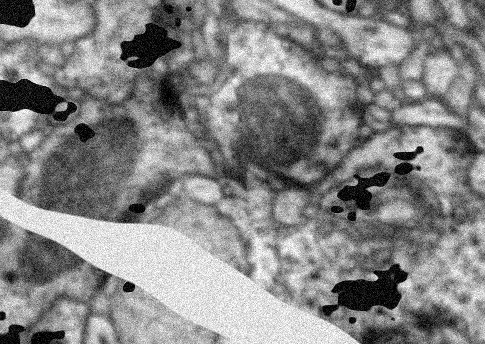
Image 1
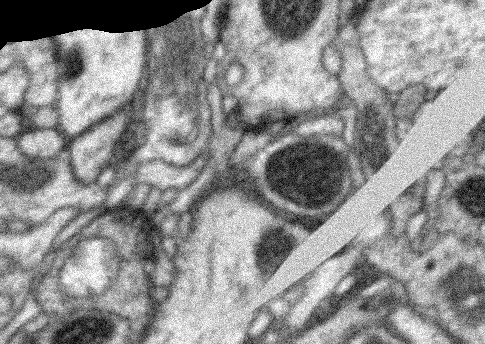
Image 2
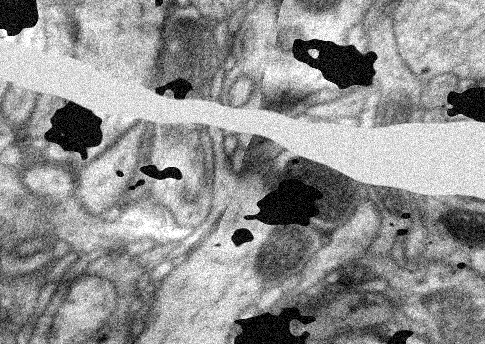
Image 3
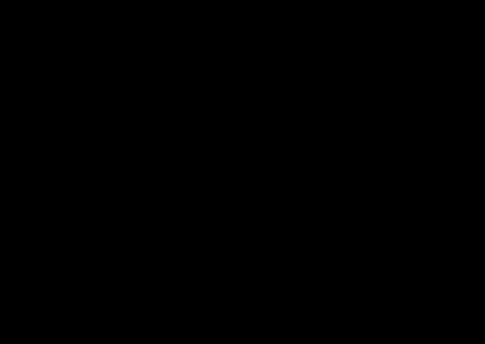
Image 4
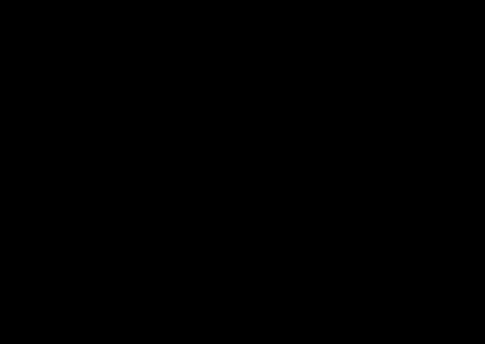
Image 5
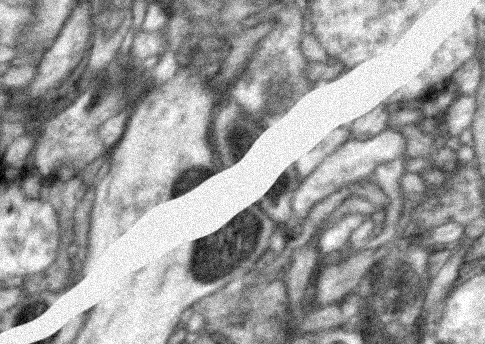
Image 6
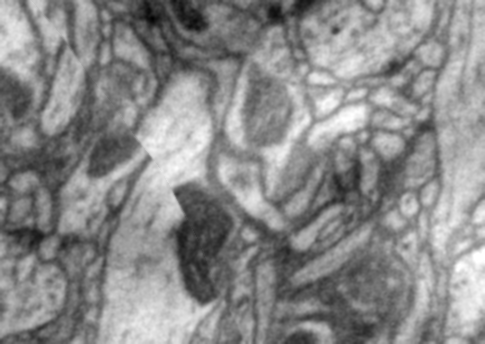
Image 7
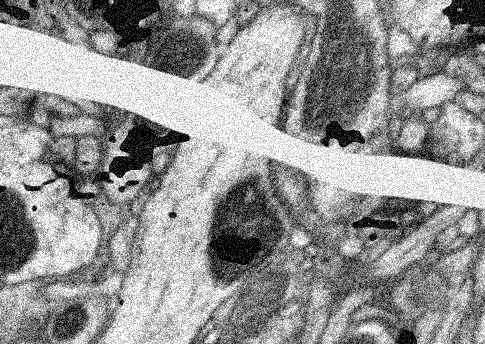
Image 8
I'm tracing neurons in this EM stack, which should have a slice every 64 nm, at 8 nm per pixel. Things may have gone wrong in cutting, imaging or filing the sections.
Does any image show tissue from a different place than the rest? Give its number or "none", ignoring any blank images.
1

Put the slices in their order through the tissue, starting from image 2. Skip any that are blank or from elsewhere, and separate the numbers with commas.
2, 3, 6, 7, 8

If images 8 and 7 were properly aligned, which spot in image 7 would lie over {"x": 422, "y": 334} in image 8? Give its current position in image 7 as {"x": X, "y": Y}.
{"x": 384, "y": 325}

